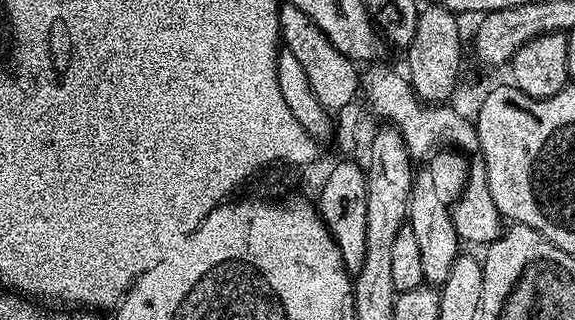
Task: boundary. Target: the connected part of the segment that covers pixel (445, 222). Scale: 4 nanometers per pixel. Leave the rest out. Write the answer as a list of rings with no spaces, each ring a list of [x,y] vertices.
[[[441,148],[419,163],[414,174],[412,198],[408,202],[407,226],[418,240],[422,251],[422,276],[425,283],[433,288],[443,286],[450,268],[454,266],[462,243],[454,228],[452,208],[460,199],[460,193],[468,182],[468,160],[455,148]]]

